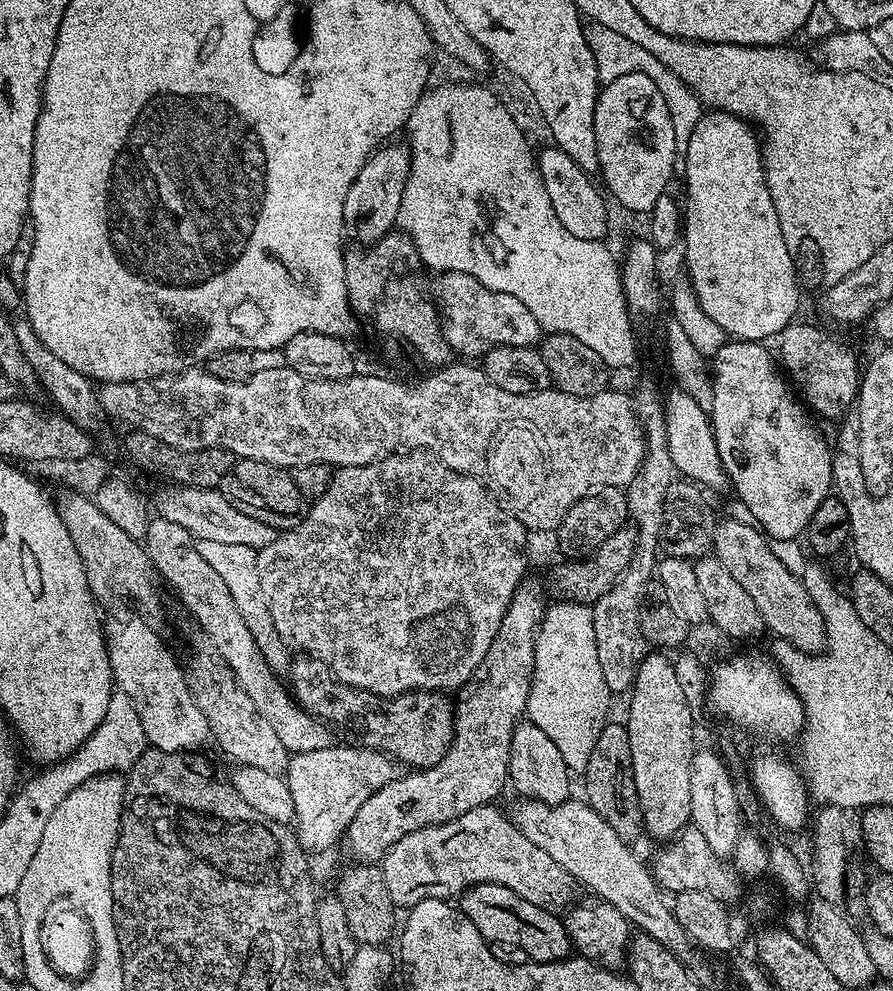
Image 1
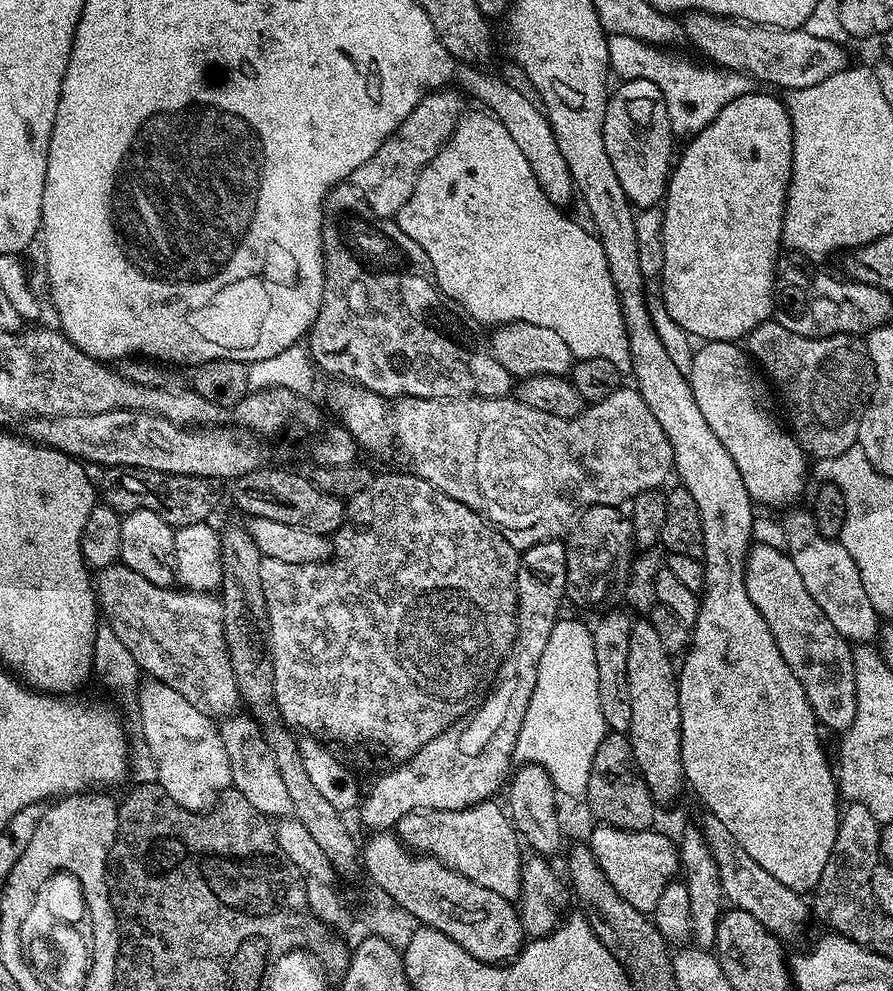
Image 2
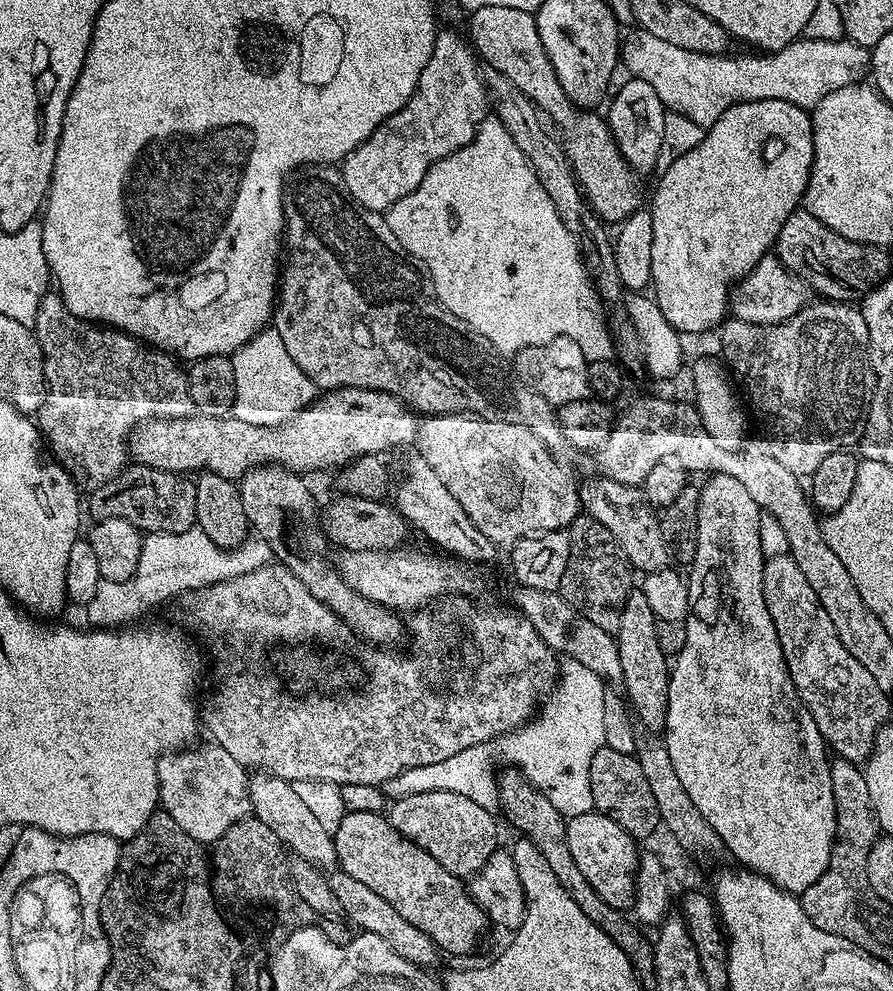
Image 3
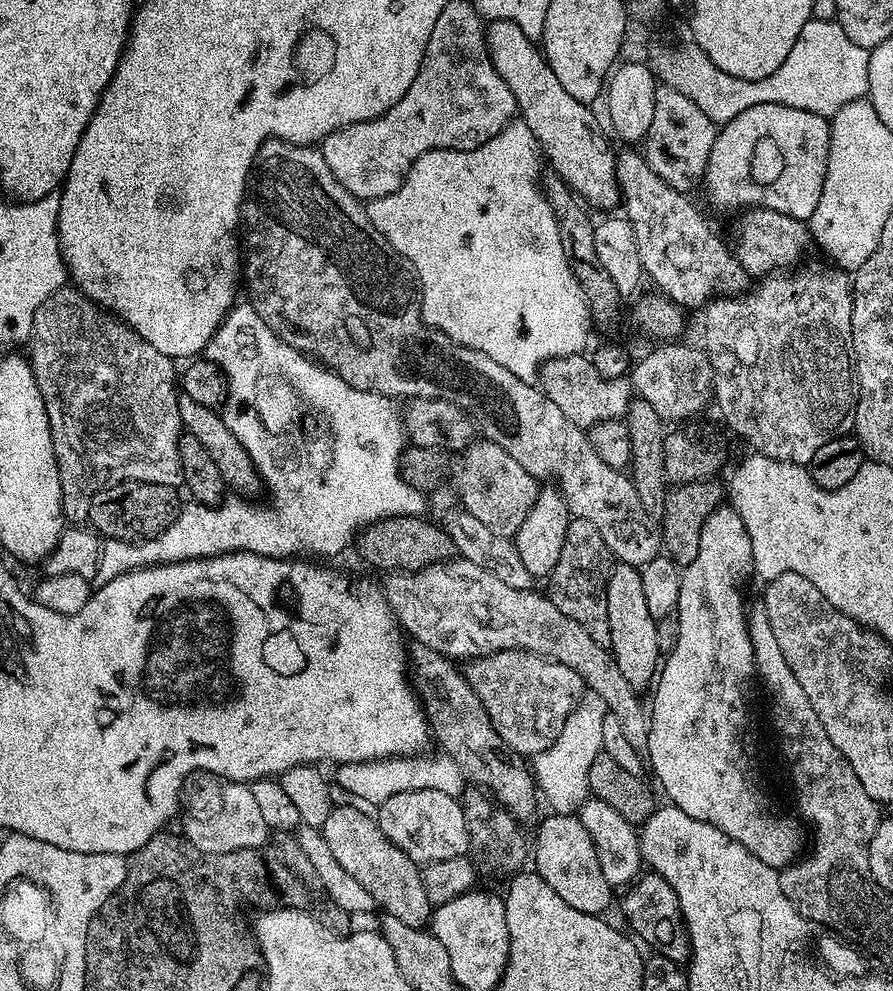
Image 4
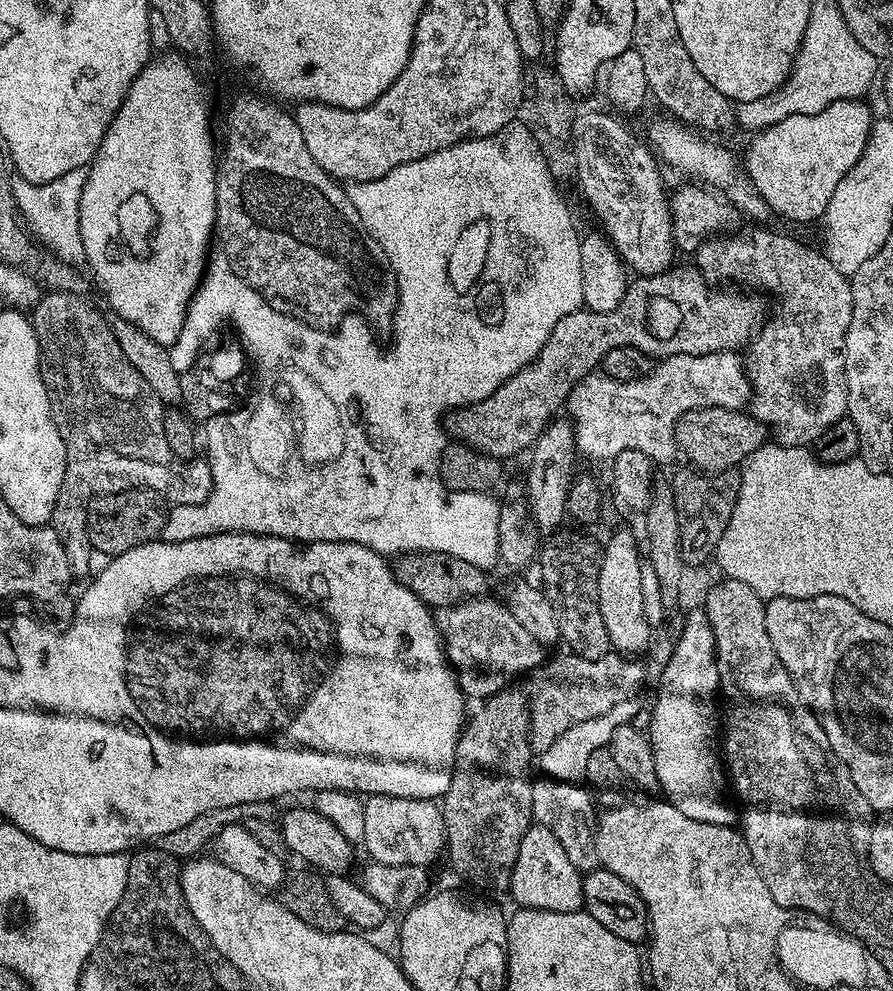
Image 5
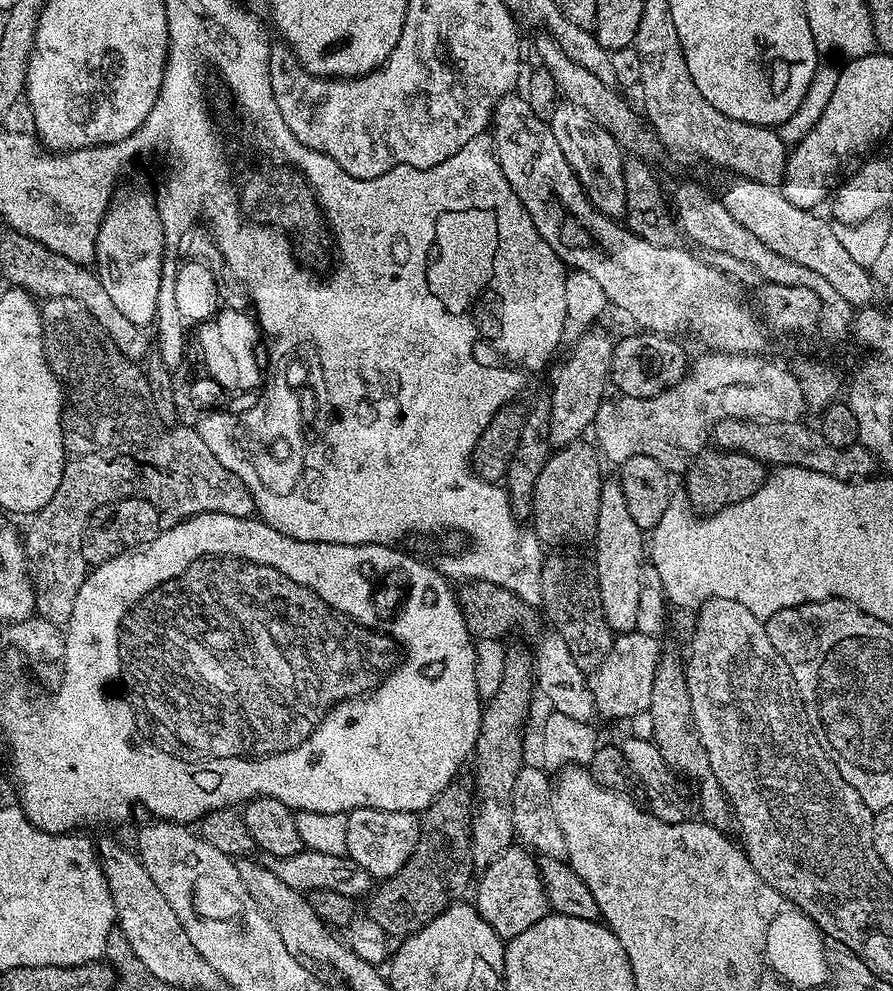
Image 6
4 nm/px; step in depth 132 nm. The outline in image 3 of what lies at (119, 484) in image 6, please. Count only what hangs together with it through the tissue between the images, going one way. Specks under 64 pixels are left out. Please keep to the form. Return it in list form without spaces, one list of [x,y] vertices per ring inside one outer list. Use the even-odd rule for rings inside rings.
[[[46,294],[42,298],[42,302],[38,302],[38,314],[36,315],[34,331],[36,333],[36,341],[39,342],[40,349],[44,355],[44,382],[46,385],[44,404],[40,407],[38,413],[38,427],[43,439],[46,441],[47,451],[49,448],[53,452],[49,453],[54,457],[56,463],[62,465],[72,475],[72,480],[77,488],[85,493],[91,494],[98,486],[110,482],[119,472],[125,471],[126,461],[129,459],[126,447],[128,435],[140,424],[144,424],[148,420],[177,420],[183,416],[193,415],[196,412],[194,402],[190,398],[187,371],[169,353],[159,351],[145,344],[142,340],[135,340],[133,336],[127,336],[124,332],[117,330],[117,328],[101,326],[92,323],[91,320],[78,318],[68,309],[66,302],[59,294]]]

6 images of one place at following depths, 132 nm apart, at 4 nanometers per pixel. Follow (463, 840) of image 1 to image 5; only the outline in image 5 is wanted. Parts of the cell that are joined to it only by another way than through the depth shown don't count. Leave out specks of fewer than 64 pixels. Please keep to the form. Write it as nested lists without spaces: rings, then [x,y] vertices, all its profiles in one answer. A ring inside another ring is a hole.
[[[370,796],[363,801],[366,830],[362,847],[377,864],[386,866],[432,866],[446,848],[441,805],[434,800],[411,800],[393,796]]]

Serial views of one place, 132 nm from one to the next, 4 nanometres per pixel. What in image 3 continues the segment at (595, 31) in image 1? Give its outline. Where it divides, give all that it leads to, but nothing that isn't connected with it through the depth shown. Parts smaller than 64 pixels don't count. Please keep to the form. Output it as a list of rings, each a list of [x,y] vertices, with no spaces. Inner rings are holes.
[[[635,30],[623,37],[620,45],[620,60],[622,68],[628,71],[629,77],[646,82],[654,86],[654,94],[665,106],[668,112],[676,112],[685,115],[692,122],[706,130],[730,106],[742,102],[754,102],[755,100],[781,100],[790,102],[799,108],[809,110],[816,107],[826,94],[834,94],[834,90],[842,90],[842,86],[861,83],[865,79],[870,68],[869,49],[861,44],[855,44],[853,40],[843,38],[838,41],[812,41],[805,38],[795,40],[781,48],[779,52],[771,54],[756,54],[760,56],[728,56],[729,54],[712,55],[710,53],[695,53],[692,50],[682,50],[673,43],[664,42],[643,30]]]

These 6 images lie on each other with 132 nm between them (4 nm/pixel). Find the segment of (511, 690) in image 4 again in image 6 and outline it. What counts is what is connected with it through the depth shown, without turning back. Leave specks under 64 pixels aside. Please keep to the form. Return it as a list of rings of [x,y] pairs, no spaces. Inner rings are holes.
[[[622,632],[612,641],[610,654],[591,673],[590,683],[596,711],[601,717],[609,716],[612,720],[624,720],[627,716],[647,713],[650,706],[650,694],[654,694],[654,676],[658,670],[661,641],[650,634],[641,632]]]

